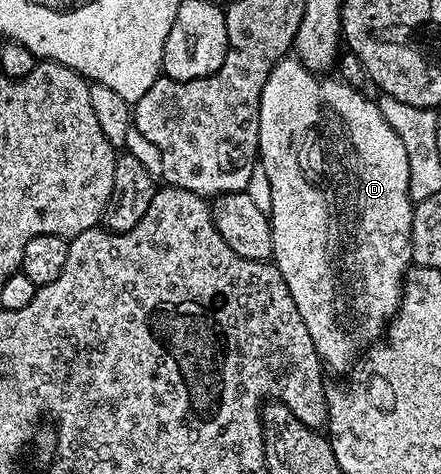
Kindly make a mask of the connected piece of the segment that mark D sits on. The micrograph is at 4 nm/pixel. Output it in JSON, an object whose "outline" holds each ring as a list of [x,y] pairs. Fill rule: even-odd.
{"outline":[[[286,55],[267,77],[263,85],[263,95],[259,105],[259,169],[267,175],[267,183],[271,183],[271,224],[273,226],[272,264],[283,275],[287,283],[287,291],[291,291],[291,299],[299,307],[299,315],[303,315],[303,323],[307,323],[307,335],[311,335],[311,343],[315,343],[315,351],[322,362],[335,372],[352,370],[365,350],[382,340],[387,326],[392,321],[401,305],[401,286],[405,284],[405,272],[411,268],[413,248],[411,247],[411,223],[413,222],[413,206],[415,202],[409,197],[409,168],[407,167],[407,150],[403,147],[403,139],[395,135],[391,123],[383,115],[376,100],[371,96],[364,97],[357,89],[352,89],[345,81],[336,81],[333,75],[312,73],[296,56]]]}

